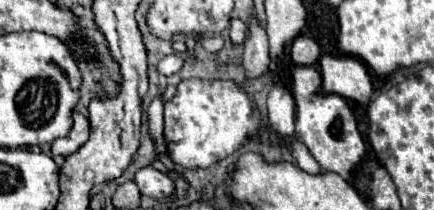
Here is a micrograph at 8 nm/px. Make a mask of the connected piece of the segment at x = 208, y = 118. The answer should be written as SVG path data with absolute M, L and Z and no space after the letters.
M183 80L177 94L165 104L165 148L167 156L185 170L209 168L243 146L247 134L259 134L261 116L249 96L233 82Z

